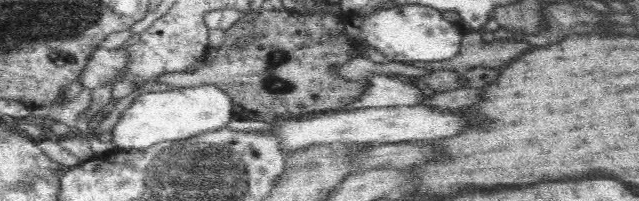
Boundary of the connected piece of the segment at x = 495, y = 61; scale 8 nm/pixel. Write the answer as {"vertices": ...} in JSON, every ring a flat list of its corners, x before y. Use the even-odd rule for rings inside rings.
{"vertices":[[466,31,462,37,462,48,456,57,451,60,413,62,414,67,425,67,430,72,457,71,466,73,466,69,476,67,505,68,512,60,524,52,532,50,526,42,508,42,494,39,485,42,479,31]]}

